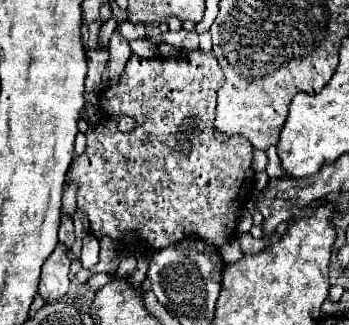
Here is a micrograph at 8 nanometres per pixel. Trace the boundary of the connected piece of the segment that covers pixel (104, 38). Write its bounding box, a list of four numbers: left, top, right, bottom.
[99,16,119,48]

